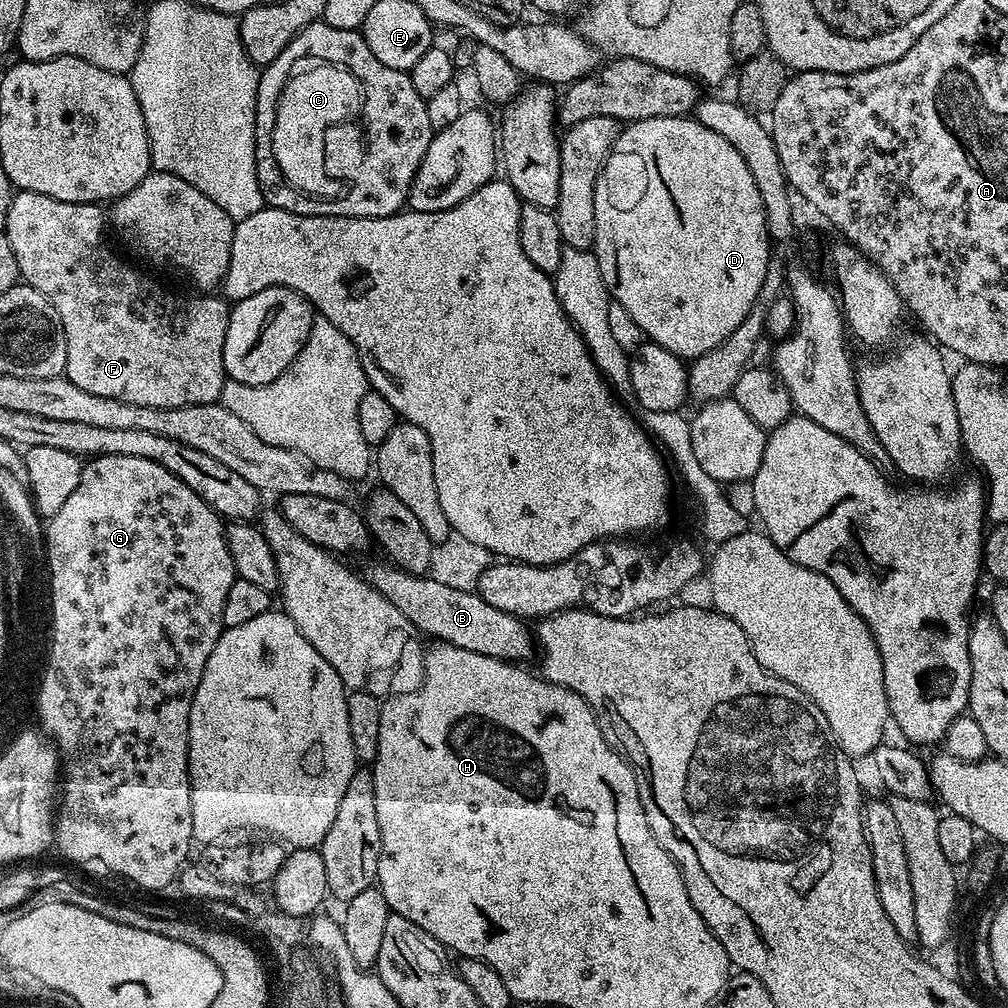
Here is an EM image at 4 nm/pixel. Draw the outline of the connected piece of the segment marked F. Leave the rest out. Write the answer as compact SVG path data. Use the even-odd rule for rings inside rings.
M17 191L12 197L10 210L6 214L6 226L2 229L3 235L7 236L10 242L10 250L14 250L14 258L18 258L20 280L25 284L29 284L34 290L38 290L38 294L42 294L49 300L58 314L66 338L64 375L67 376L70 382L74 382L74 386L86 390L89 394L98 394L101 398L116 398L118 402L130 402L134 406L177 408L178 406L217 403L226 379L222 350L226 346L226 326L228 325L228 313L230 311L229 301L219 295L216 297L216 294L183 296L180 292L171 292L170 289L163 288L158 281L151 280L146 273L139 272L134 265L119 260L104 245L104 224L106 228L106 212L101 205L58 202L58 198L50 198L46 194Z

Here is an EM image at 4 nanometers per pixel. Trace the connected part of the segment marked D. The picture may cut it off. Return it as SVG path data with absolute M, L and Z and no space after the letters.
M687 115L646 118L629 123L621 131L612 153L606 158L594 190L594 251L598 258L598 267L602 270L602 282L606 282L609 297L618 305L619 311L621 308L648 335L645 337L651 343L670 350L670 354L685 362L696 360L714 350L720 343L726 342L730 334L741 325L754 306L766 275L770 253L768 227L762 194L758 194L758 186L754 186L754 174L750 174L750 166L742 162L742 154L738 154L738 150L734 150L734 146L730 146L730 142L726 142L722 134L714 134L714 130L702 126L695 118Z

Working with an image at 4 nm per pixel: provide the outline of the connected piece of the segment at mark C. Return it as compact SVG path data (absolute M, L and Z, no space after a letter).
M304 52L296 56L286 70L286 84L280 84L278 92L258 96L256 100L256 128L266 128L270 160L276 166L280 180L294 182L294 194L302 192L302 198L310 200L316 192L332 192L332 204L336 204L336 188L328 186L320 172L320 134L322 128L350 114L356 108L356 80L360 76L344 62L328 60Z

